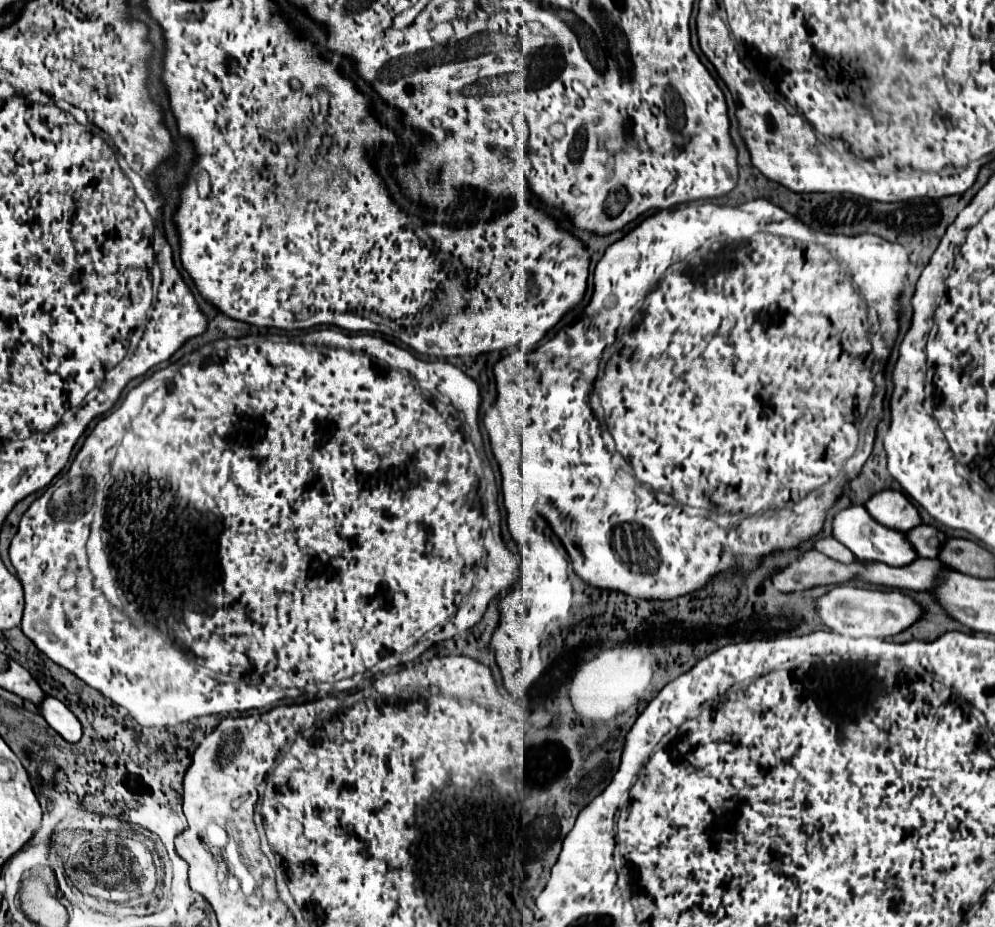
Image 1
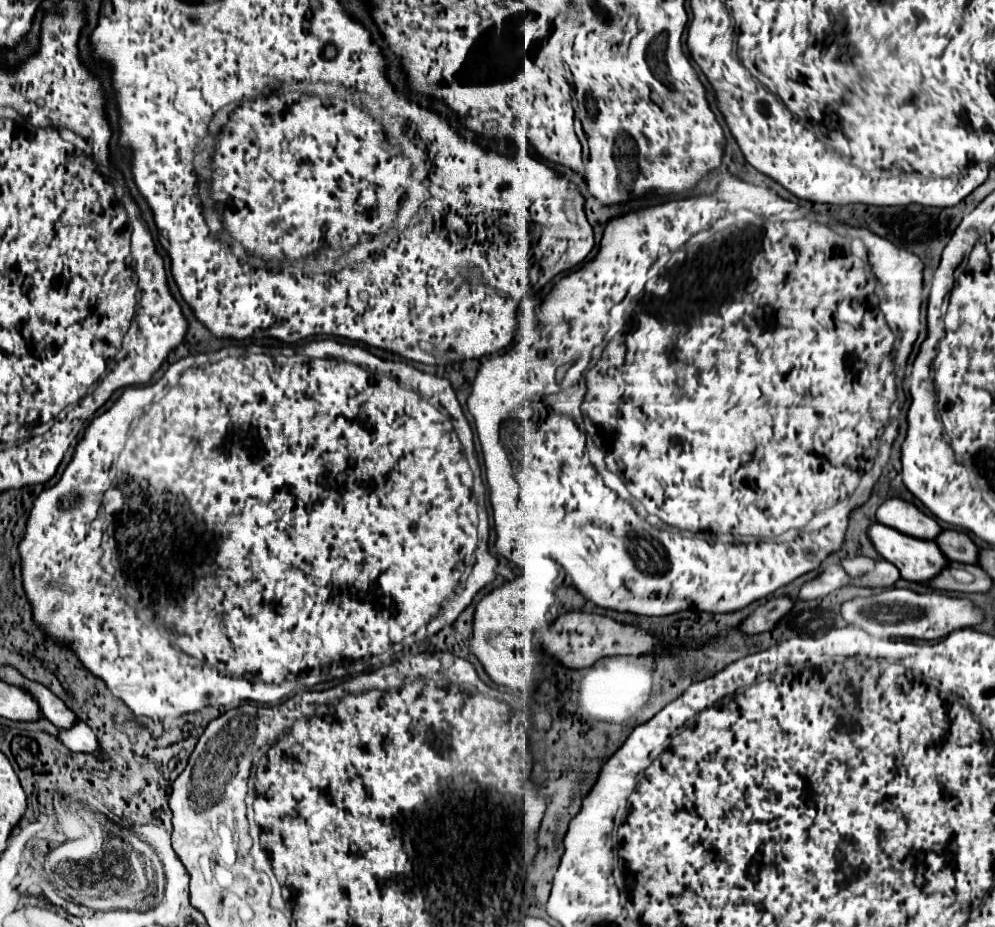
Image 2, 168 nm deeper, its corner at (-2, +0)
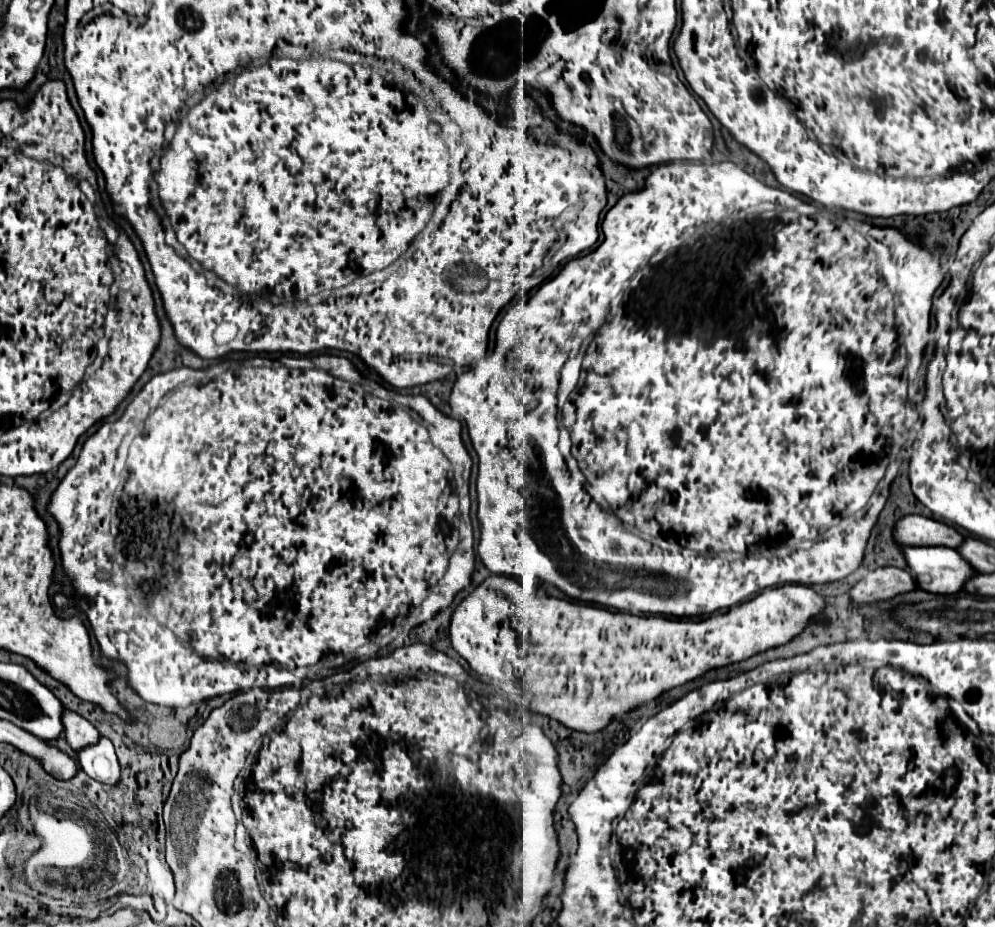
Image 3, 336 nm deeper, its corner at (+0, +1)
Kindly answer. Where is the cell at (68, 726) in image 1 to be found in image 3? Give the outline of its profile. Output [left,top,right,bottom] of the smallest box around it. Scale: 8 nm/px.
[78,738,120,786]

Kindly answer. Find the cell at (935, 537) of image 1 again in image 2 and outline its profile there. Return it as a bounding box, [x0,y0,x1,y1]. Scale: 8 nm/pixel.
[934,529,978,563]

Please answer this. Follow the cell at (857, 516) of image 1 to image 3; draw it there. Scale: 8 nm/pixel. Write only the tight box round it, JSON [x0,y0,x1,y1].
[902,546,974,594]

